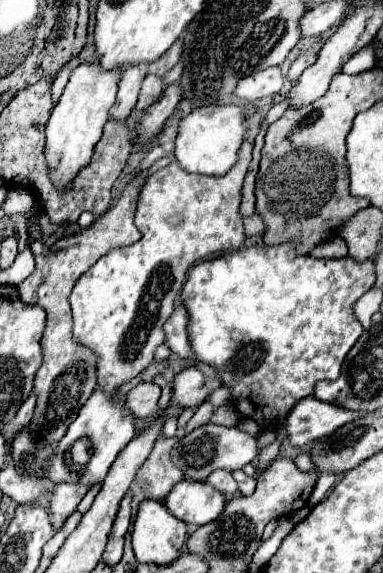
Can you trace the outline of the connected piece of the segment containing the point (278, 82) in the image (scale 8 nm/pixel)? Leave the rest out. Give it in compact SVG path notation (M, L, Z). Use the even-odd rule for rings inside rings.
M270 67L264 71L258 71L246 79L242 79L236 87L236 95L246 101L264 99L270 95L276 95L284 85L284 75L280 67Z

